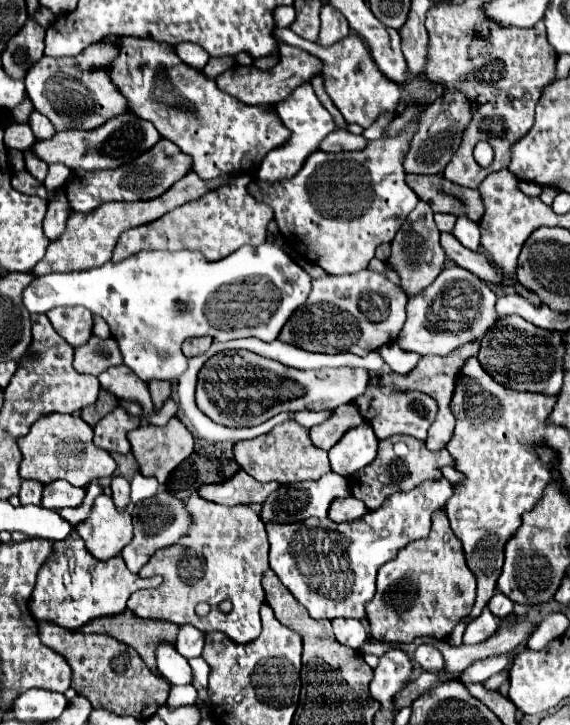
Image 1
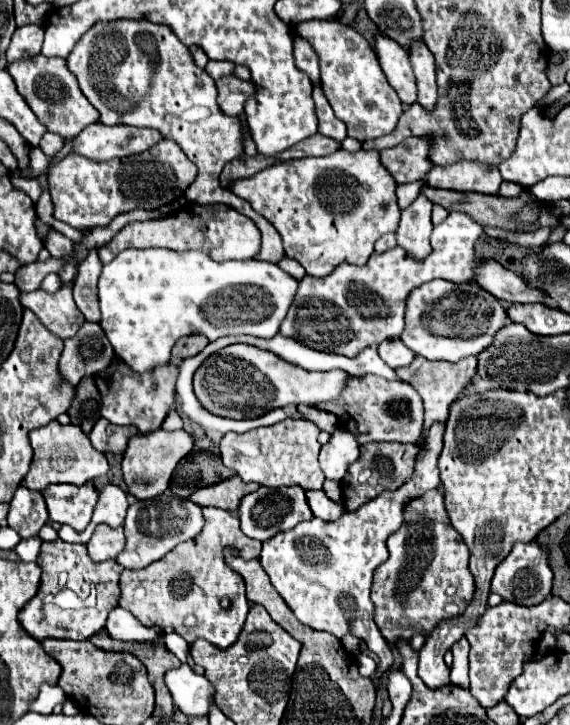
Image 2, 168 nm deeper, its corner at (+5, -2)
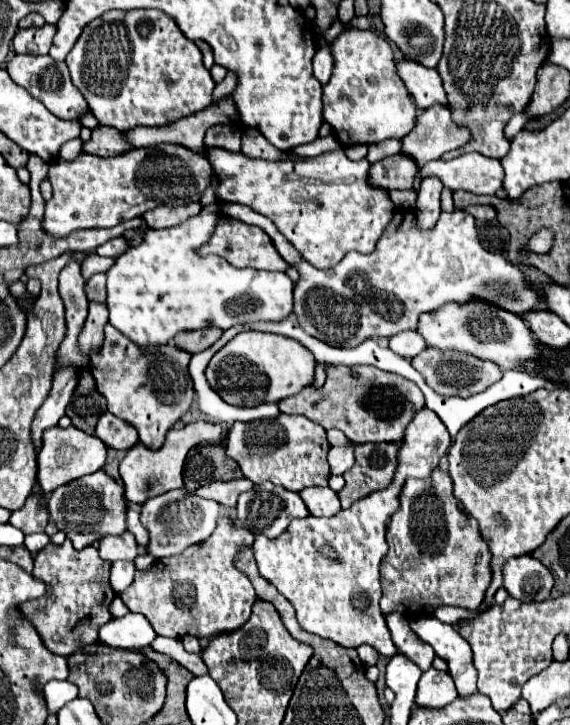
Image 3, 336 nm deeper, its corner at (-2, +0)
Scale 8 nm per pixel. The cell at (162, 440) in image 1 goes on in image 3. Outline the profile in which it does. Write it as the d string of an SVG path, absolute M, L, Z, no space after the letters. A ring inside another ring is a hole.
M191 422L183 430L171 428L167 432L167 438L159 450L151 450L145 444L135 444L127 456L121 460L119 472L125 484L125 498L129 502L143 504L147 498L165 494L167 490L181 488L183 486L183 464L191 448L199 444L219 444L221 442L221 426L219 424L209 424L209 422Z

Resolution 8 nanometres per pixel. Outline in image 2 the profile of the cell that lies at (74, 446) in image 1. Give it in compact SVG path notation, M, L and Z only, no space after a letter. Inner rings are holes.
M56 420L36 428L30 432L30 442L34 448L34 460L30 466L28 476L24 478L24 486L30 490L42 492L50 484L86 484L88 480L94 480L108 472L106 456L92 448L90 438L74 424L62 426Z

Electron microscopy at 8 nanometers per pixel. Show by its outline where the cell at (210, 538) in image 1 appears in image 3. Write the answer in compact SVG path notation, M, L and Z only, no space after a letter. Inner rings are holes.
M221 516L215 532L205 542L193 544L177 556L157 560L149 570L137 570L133 584L125 592L121 592L119 598L125 602L125 606L131 612L141 612L143 616L147 616L153 628L157 628L159 636L169 636L177 640L183 638L185 634L191 634L197 638L211 638L221 632L239 630L241 624L249 620L251 606L255 604L257 594L253 590L251 580L233 566L233 558L241 546L251 546L253 542L255 542L255 536L247 528L237 526L229 516Z

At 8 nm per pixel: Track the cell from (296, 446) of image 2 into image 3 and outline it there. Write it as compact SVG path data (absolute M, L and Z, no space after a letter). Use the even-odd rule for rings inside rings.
M281 414L271 420L257 420L249 424L233 424L229 434L227 434L227 456L233 458L239 468L243 470L243 476L249 478L253 484L261 482L273 482L273 484L299 484L299 486L285 486L291 488L293 492L301 492L307 486L327 486L329 480L329 464L327 464L327 452L329 452L329 442L325 438L325 428L311 422L305 416L287 416Z

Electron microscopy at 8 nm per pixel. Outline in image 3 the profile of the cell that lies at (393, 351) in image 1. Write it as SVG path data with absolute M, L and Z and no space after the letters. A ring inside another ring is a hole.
M415 330L413 332L403 332L403 334L397 334L397 336L389 338L389 348L395 354L407 358L407 360L415 358L425 346L427 346L425 340L421 340L421 336Z

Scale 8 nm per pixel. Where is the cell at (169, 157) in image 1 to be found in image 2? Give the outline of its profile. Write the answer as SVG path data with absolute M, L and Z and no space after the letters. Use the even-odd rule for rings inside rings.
M162 140L138 156L116 158L110 162L90 162L80 154L68 154L48 168L46 178L54 202L54 218L86 232L110 224L122 212L136 208L158 210L176 202L194 182L196 174L198 170L194 162L186 158L182 148L172 140Z

